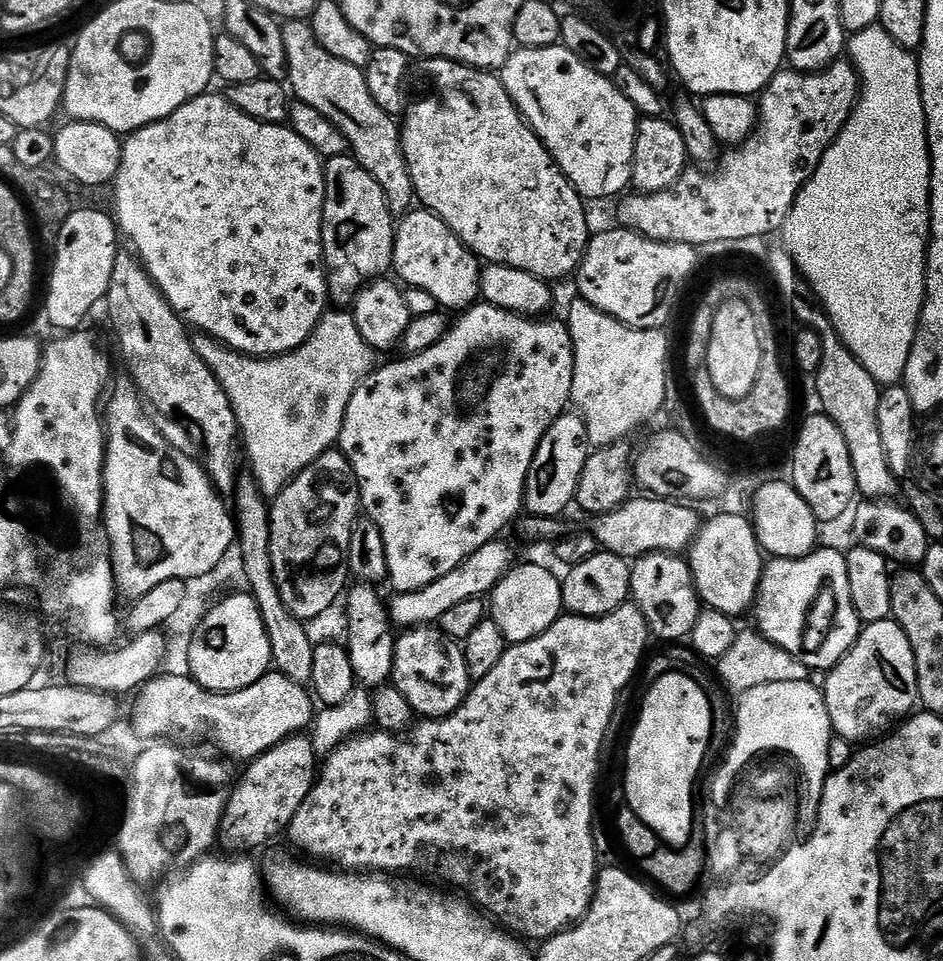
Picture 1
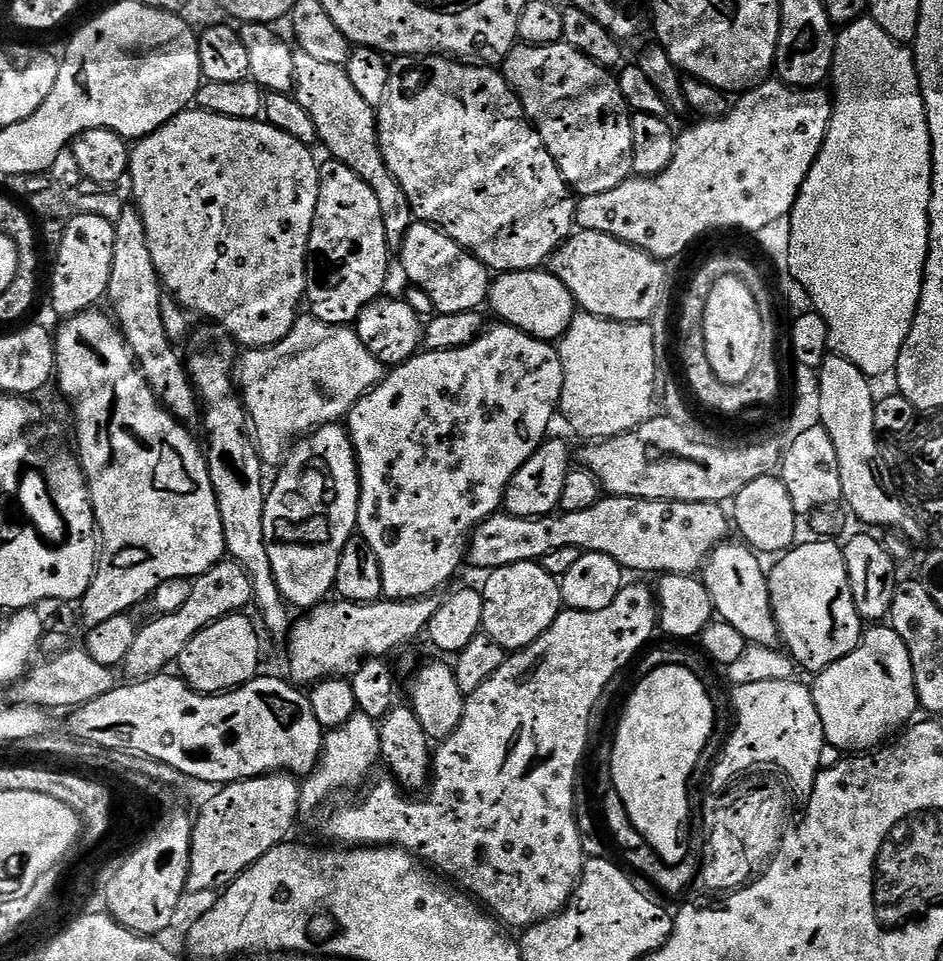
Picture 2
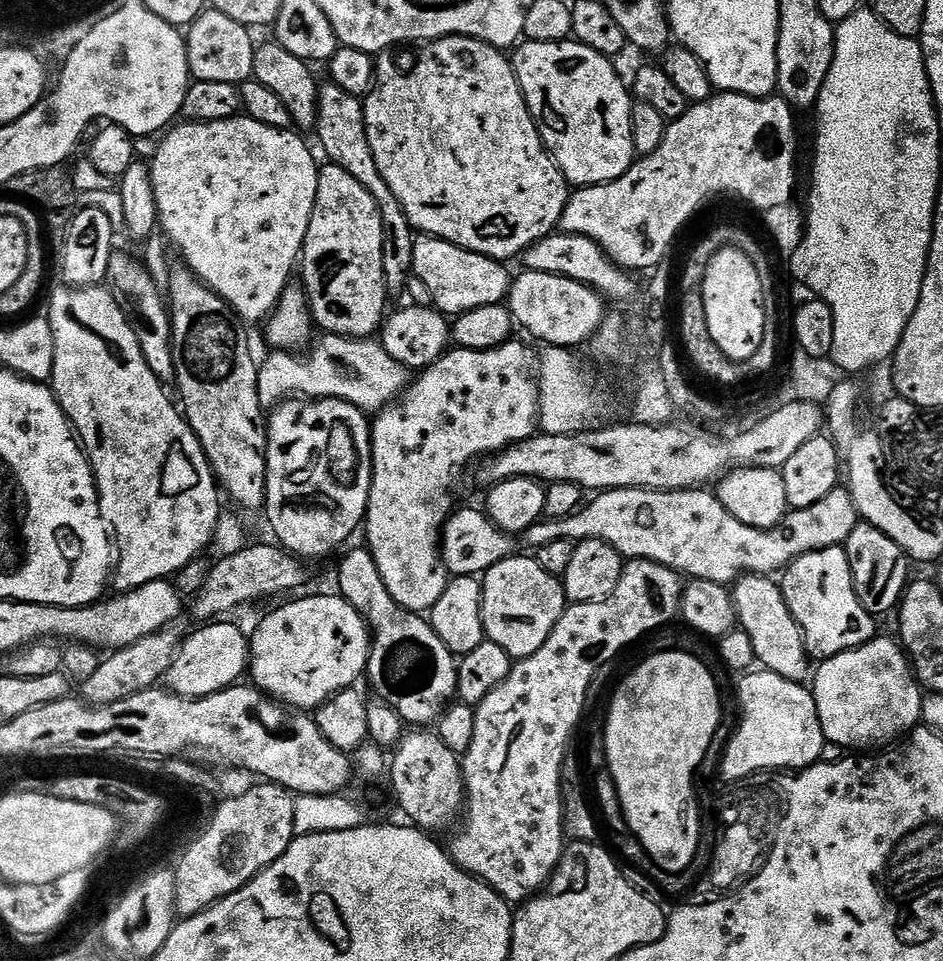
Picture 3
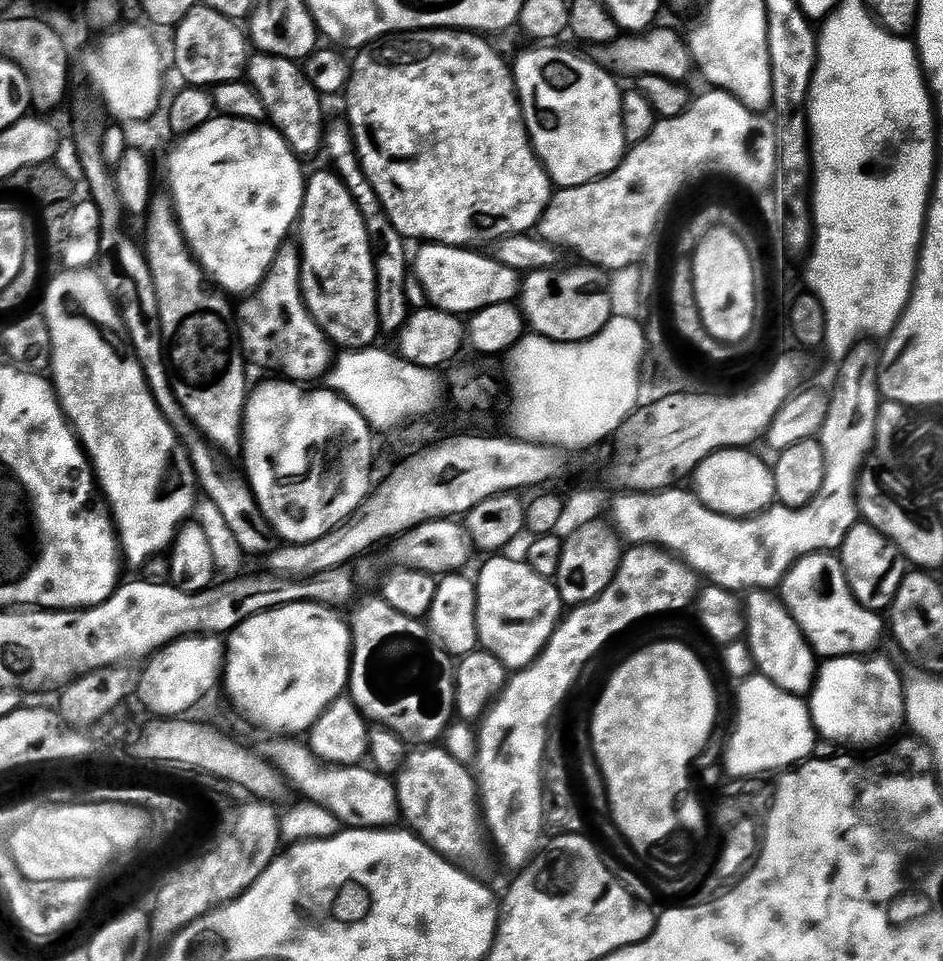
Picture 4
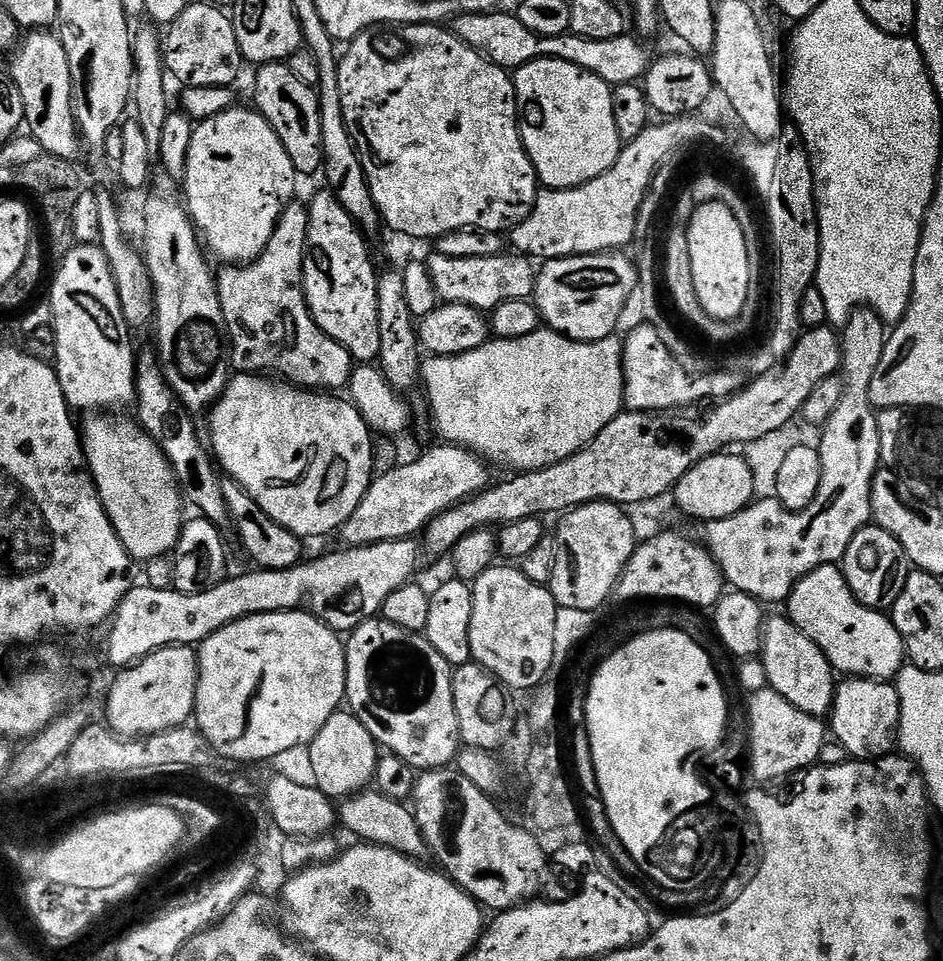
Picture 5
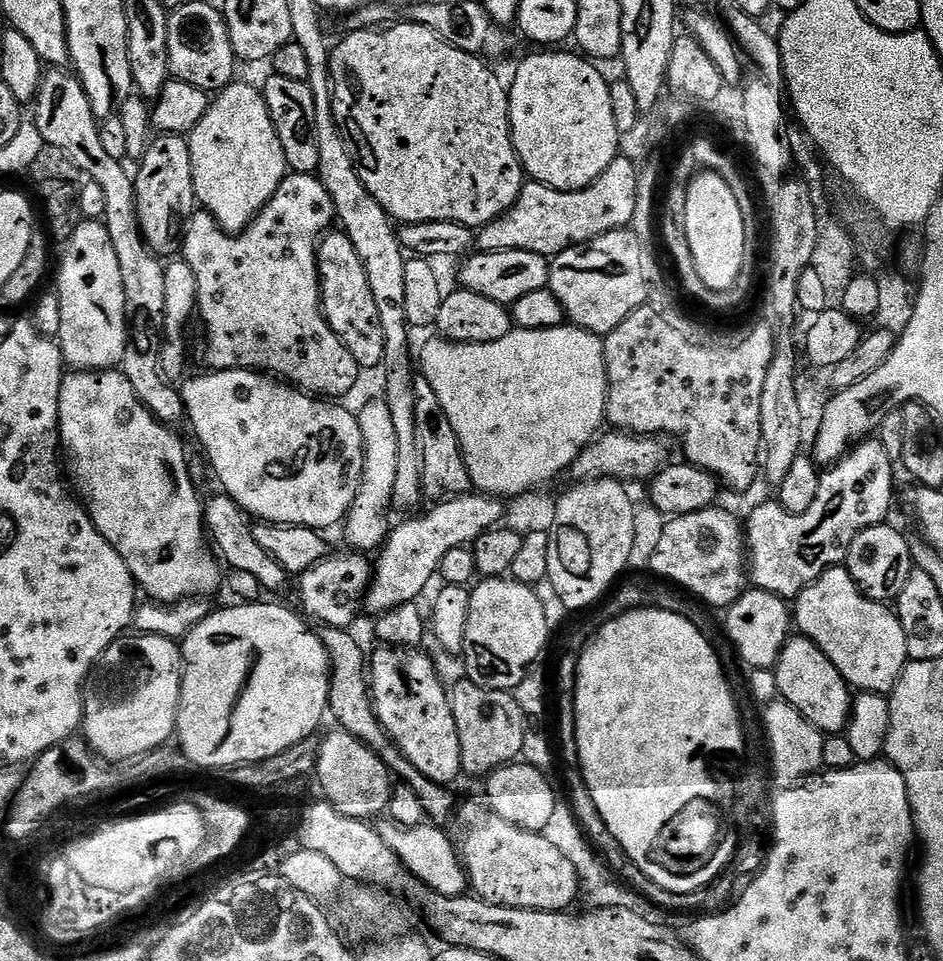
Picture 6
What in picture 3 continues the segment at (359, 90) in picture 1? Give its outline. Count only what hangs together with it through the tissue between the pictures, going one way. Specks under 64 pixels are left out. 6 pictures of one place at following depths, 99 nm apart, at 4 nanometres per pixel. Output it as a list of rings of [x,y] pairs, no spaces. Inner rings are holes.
[[[331,82],[321,83],[316,94],[316,126],[314,135],[320,139],[320,144],[324,147],[324,152],[329,161],[338,166],[342,166],[342,170],[346,170],[346,174],[353,176],[362,186],[372,195],[380,217],[384,223],[384,282],[389,293],[405,291],[406,285],[410,279],[412,271],[412,242],[414,232],[411,227],[402,223],[401,217],[398,215],[398,205],[394,194],[390,194],[390,190],[386,186],[386,182],[380,177],[378,166],[374,162],[374,154],[370,150],[370,142],[366,134],[366,126],[364,125],[364,105],[359,99],[350,94],[346,94],[346,90],[339,88],[337,84]]]

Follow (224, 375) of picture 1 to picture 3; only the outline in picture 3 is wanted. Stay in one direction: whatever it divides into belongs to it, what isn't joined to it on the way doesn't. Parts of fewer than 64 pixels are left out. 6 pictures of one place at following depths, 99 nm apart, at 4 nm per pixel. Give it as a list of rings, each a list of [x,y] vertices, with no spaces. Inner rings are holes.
[[[331,334],[321,337],[320,341],[317,339],[303,354],[277,351],[268,354],[272,356],[265,358],[264,365],[259,365],[256,374],[256,390],[261,405],[275,406],[292,397],[307,401],[344,400],[347,404],[353,404],[355,408],[372,414],[387,408],[407,389],[410,383],[409,369],[394,362],[394,358],[390,358],[390,354],[386,354],[375,339],[349,340],[347,336]],[[304,354],[305,356],[300,356]],[[347,360],[348,369],[344,372]],[[344,380],[348,383],[348,388],[344,385]]]

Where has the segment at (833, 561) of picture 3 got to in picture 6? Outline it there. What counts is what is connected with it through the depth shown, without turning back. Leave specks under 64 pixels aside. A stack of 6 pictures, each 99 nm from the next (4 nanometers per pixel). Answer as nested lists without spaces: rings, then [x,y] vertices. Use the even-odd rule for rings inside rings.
[[[847,567],[827,568],[815,582],[807,584],[801,590],[794,600],[794,624],[803,635],[820,647],[822,654],[826,654],[830,662],[834,662],[844,681],[860,692],[891,693],[904,672],[905,664],[909,663],[906,630],[902,630],[902,622],[895,611],[887,603],[871,600],[869,596],[864,595],[848,573]]]

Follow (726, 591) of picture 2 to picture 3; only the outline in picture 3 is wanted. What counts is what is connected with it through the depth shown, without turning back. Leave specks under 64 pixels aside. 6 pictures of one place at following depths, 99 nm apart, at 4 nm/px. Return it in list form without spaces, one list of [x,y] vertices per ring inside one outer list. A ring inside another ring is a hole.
[[[744,574],[731,585],[732,605],[736,608],[739,627],[750,638],[757,661],[767,671],[787,680],[803,681],[810,657],[804,649],[804,636],[784,602],[779,583],[764,574]]]

